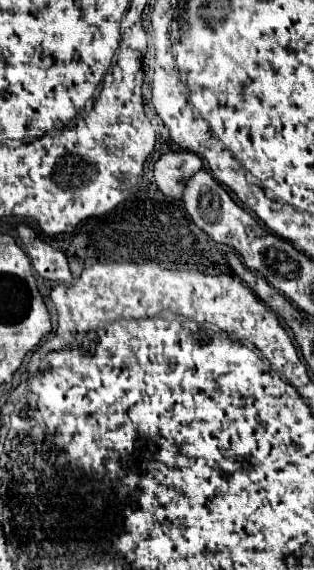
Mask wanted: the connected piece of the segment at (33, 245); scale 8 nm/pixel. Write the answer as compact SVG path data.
M19 225L17 235L19 235L19 243L25 249L25 253L29 255L35 271L43 279L55 281L55 283L71 283L67 257L61 251L57 251L51 245L43 243L35 235L35 231L31 227L27 227L27 225Z

